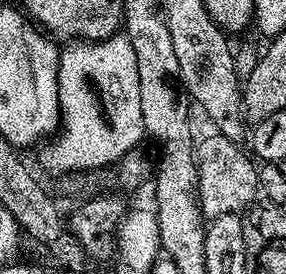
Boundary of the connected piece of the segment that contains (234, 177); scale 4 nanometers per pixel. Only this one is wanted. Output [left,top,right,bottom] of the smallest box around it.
[197,133,259,220]

